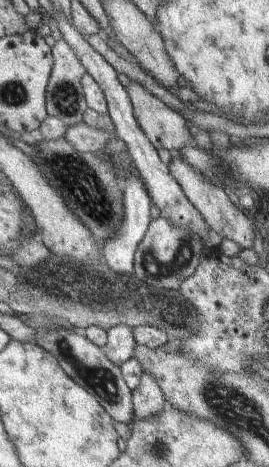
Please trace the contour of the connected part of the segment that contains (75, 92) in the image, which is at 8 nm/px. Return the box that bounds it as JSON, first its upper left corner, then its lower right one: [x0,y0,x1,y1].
[47,39,90,128]

